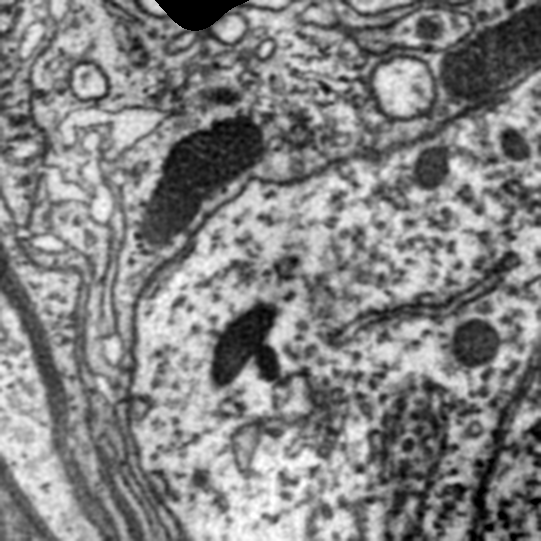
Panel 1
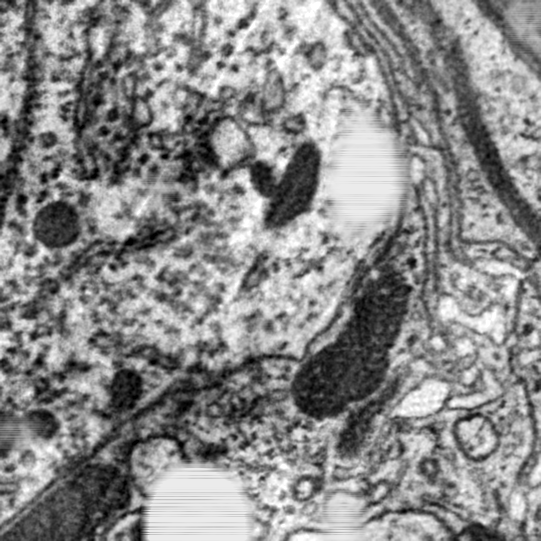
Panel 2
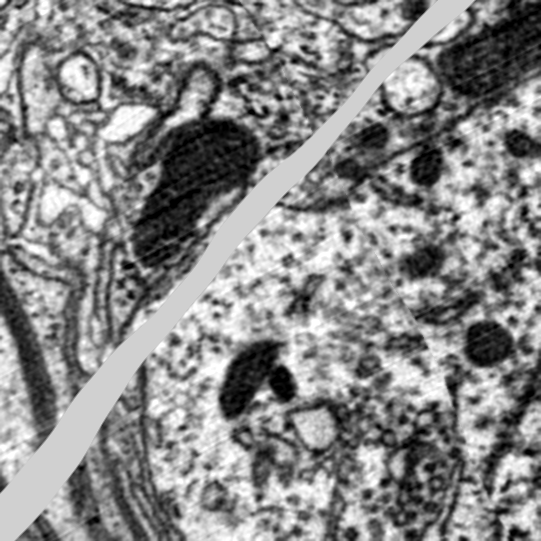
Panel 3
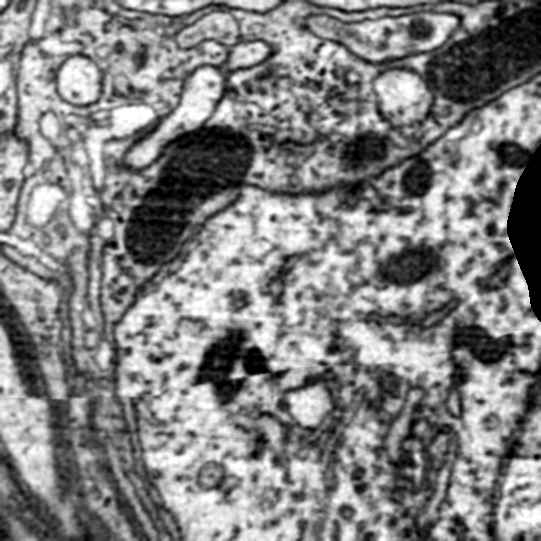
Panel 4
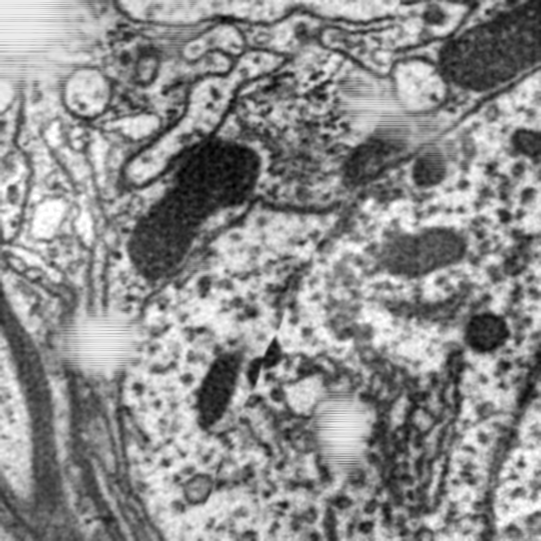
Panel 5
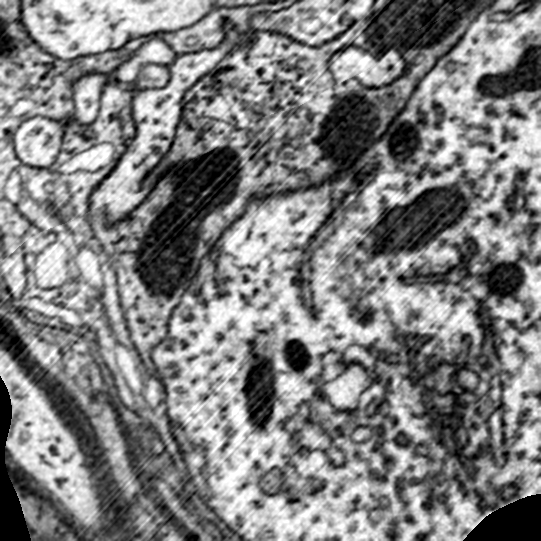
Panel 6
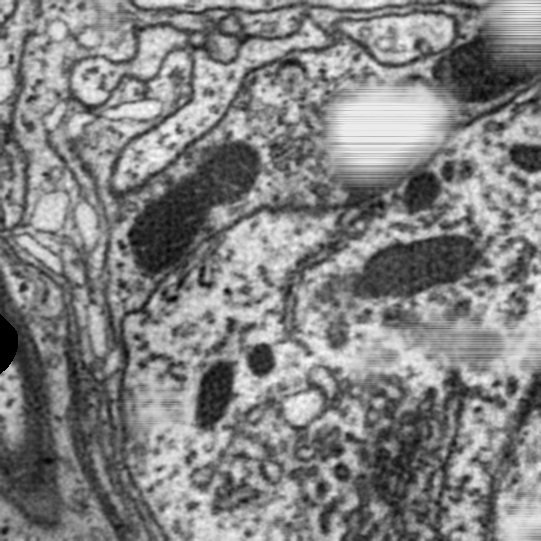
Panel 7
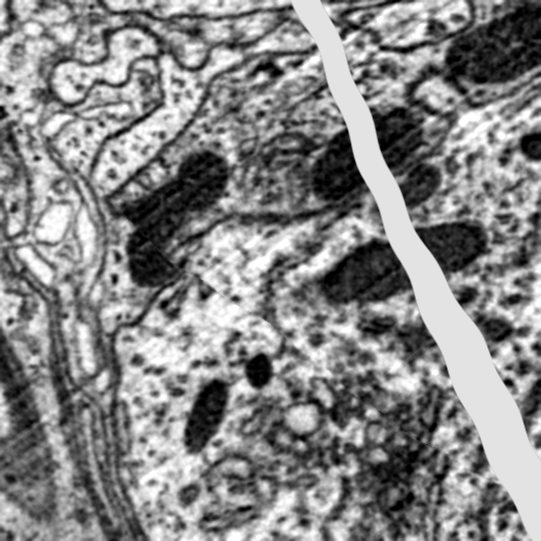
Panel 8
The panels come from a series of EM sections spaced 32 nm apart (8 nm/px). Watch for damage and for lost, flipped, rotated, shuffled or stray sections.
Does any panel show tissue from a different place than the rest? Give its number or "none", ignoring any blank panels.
none

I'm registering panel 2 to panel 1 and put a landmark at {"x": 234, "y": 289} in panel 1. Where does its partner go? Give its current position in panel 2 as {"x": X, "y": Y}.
{"x": 304, "y": 248}

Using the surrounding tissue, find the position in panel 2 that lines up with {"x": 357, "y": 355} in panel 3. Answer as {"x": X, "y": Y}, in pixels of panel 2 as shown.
{"x": 197, "y": 219}

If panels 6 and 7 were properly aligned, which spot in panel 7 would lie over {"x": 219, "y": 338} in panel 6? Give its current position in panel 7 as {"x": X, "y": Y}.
{"x": 192, "y": 324}

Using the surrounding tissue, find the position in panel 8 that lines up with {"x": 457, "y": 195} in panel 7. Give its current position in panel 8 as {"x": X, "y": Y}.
{"x": 458, "y": 183}

